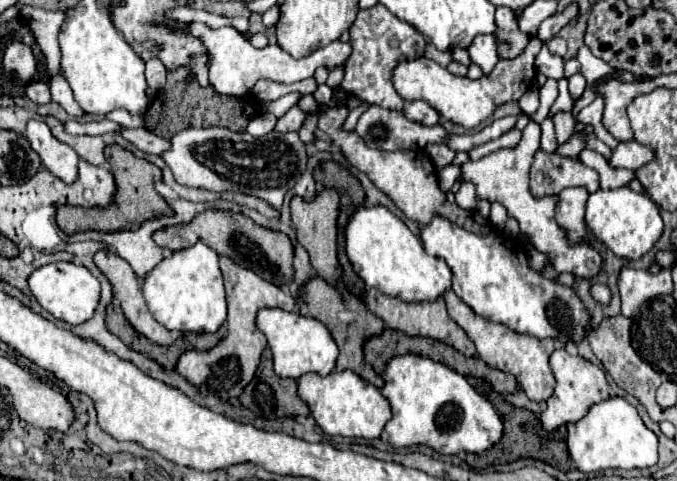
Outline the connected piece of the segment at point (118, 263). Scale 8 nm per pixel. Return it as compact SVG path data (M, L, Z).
M101 250L101 252L95 254L95 264L97 264L97 268L107 276L107 280L111 282L113 294L115 294L115 298L119 300L125 318L129 320L129 324L131 324L139 334L143 334L145 338L149 338L151 342L155 342L155 344L159 344L159 346L171 346L175 340L179 340L179 336L181 336L179 332L163 328L163 326L149 314L147 304L145 304L143 294L141 294L141 288L139 288L139 278L135 276L135 272L131 270L131 266L129 266L123 258L119 258L119 256L113 254L113 252Z

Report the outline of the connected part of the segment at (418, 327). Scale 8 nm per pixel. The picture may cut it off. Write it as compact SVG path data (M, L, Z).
M371 288L365 296L365 302L369 306L369 310L381 318L385 322L387 328L391 330L397 330L397 332L403 332L407 336L427 336L427 338L433 338L433 340L439 340L447 346L453 346L455 350L459 350L463 356L475 356L475 346L473 342L467 338L467 334L463 332L463 328L459 328L447 314L447 308L445 308L445 302L443 298L435 300L435 302L415 302L415 304L405 304L401 302L399 298L391 298L391 296L385 296L381 294L379 290Z

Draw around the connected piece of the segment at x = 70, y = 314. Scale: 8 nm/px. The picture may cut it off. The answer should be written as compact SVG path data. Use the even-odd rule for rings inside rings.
M53 262L37 268L29 276L29 290L47 312L51 312L57 320L73 326L87 322L95 314L101 296L101 286L97 278L85 266L77 266L73 262Z

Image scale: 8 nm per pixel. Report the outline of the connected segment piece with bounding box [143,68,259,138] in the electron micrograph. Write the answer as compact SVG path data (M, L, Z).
M177 68L167 72L165 88L155 96L151 108L145 112L145 128L161 138L171 138L175 132L181 132L185 128L211 128L221 126L229 128L233 132L243 132L251 118L259 114L259 104L255 98L249 96L249 102L245 98L237 96L221 96L215 92L215 88L199 86L197 78L191 76L189 68Z

